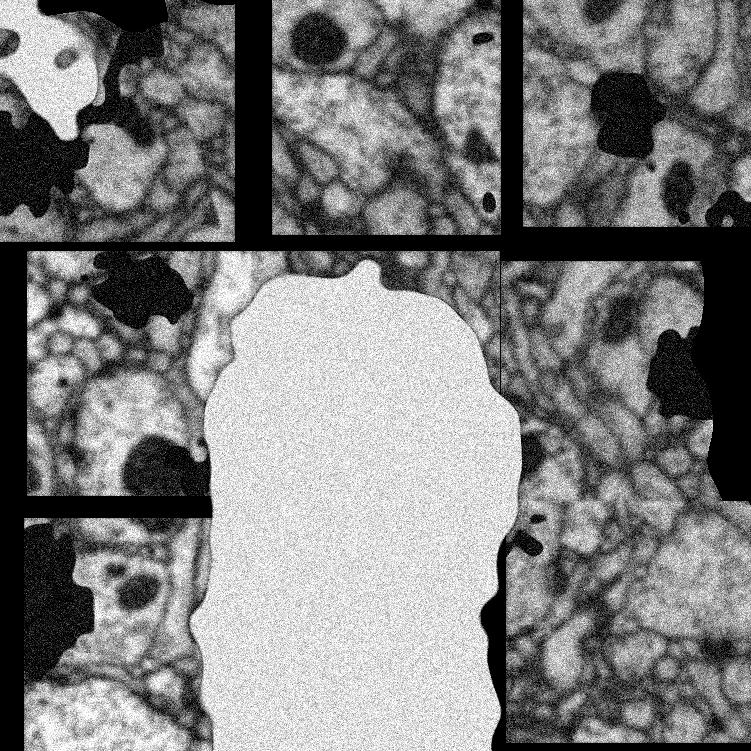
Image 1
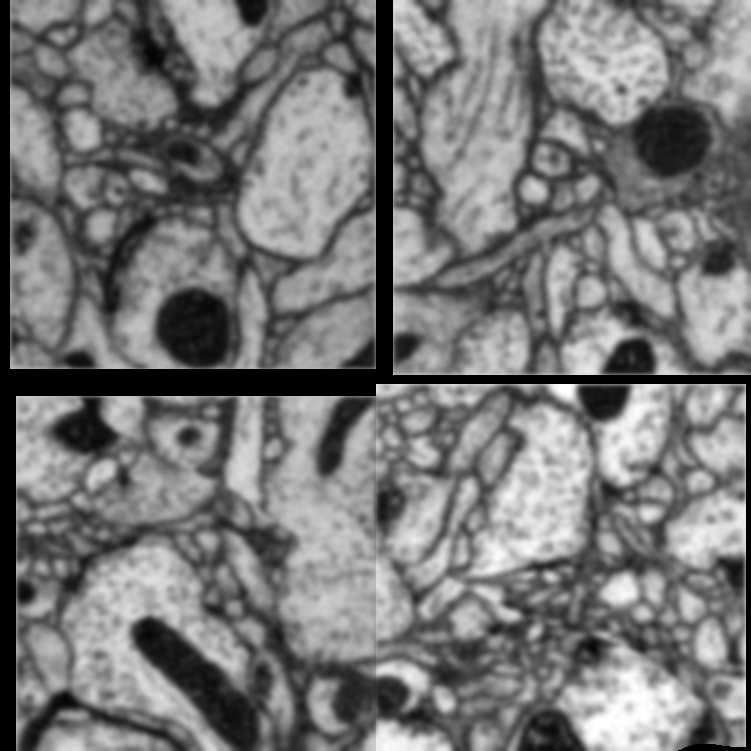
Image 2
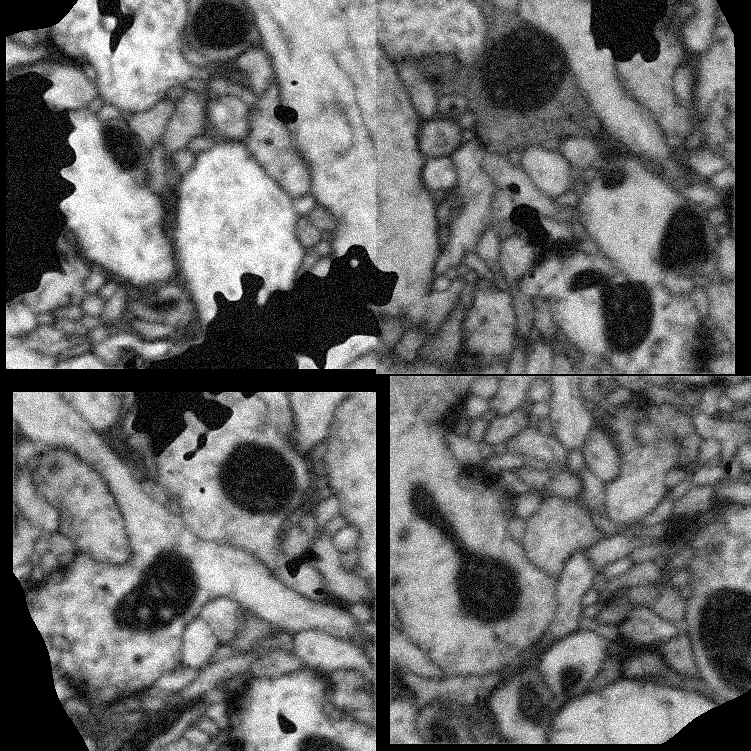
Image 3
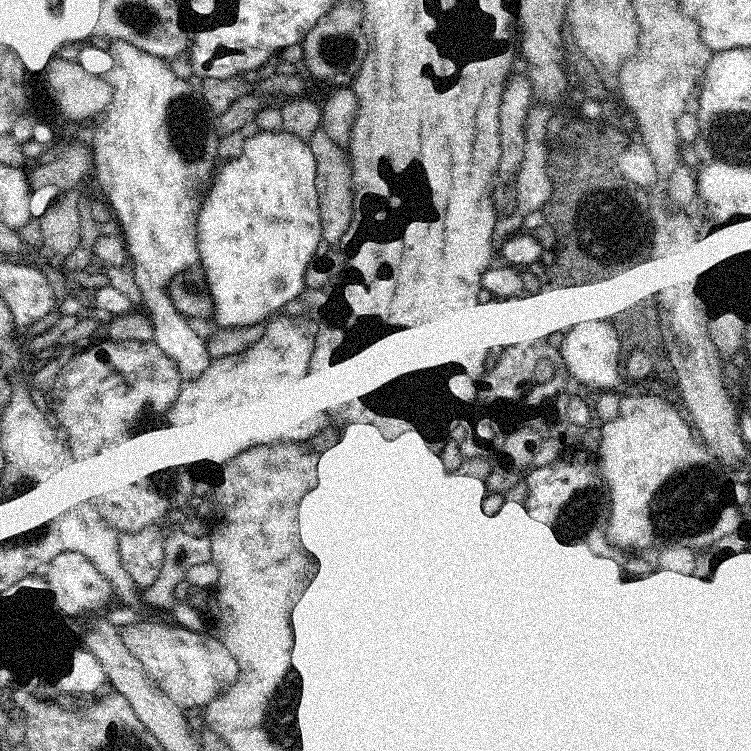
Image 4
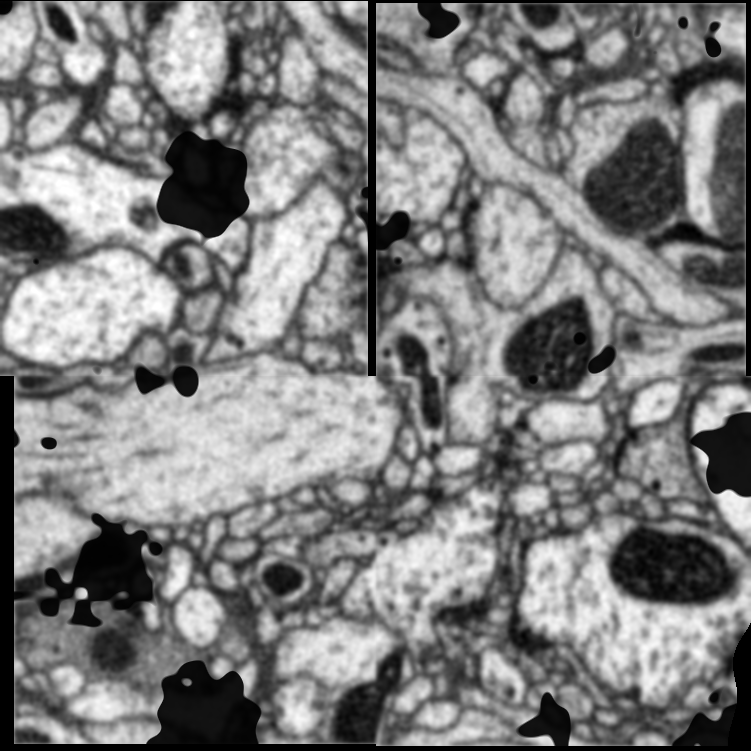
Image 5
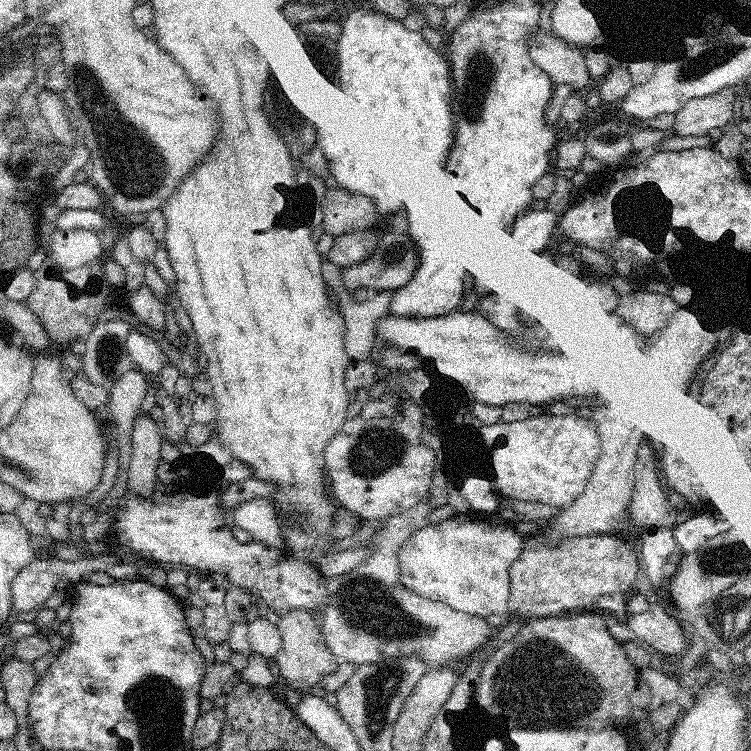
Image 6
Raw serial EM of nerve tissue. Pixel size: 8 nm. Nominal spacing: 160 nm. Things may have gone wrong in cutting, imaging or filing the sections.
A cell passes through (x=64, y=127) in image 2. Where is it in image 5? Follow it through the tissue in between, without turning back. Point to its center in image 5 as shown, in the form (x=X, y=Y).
(x=85, y=61)

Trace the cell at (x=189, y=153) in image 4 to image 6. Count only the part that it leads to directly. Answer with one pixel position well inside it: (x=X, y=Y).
(x=499, y=100)

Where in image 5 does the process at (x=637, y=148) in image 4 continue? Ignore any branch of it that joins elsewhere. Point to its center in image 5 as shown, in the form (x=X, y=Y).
(x=66, y=679)

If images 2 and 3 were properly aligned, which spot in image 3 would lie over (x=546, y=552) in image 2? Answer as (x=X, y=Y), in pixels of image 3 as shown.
(x=677, y=473)

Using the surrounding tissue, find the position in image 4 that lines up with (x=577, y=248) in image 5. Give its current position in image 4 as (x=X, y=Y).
(x=192, y=725)

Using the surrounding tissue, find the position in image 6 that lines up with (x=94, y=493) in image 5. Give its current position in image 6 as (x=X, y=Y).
(x=182, y=148)

